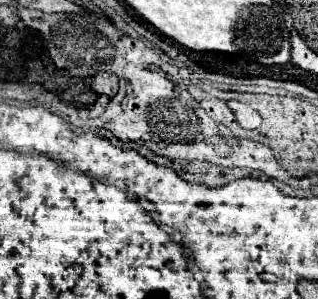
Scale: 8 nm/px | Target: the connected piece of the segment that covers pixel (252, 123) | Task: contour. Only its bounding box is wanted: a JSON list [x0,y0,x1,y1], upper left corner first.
[228,101,262,129]

